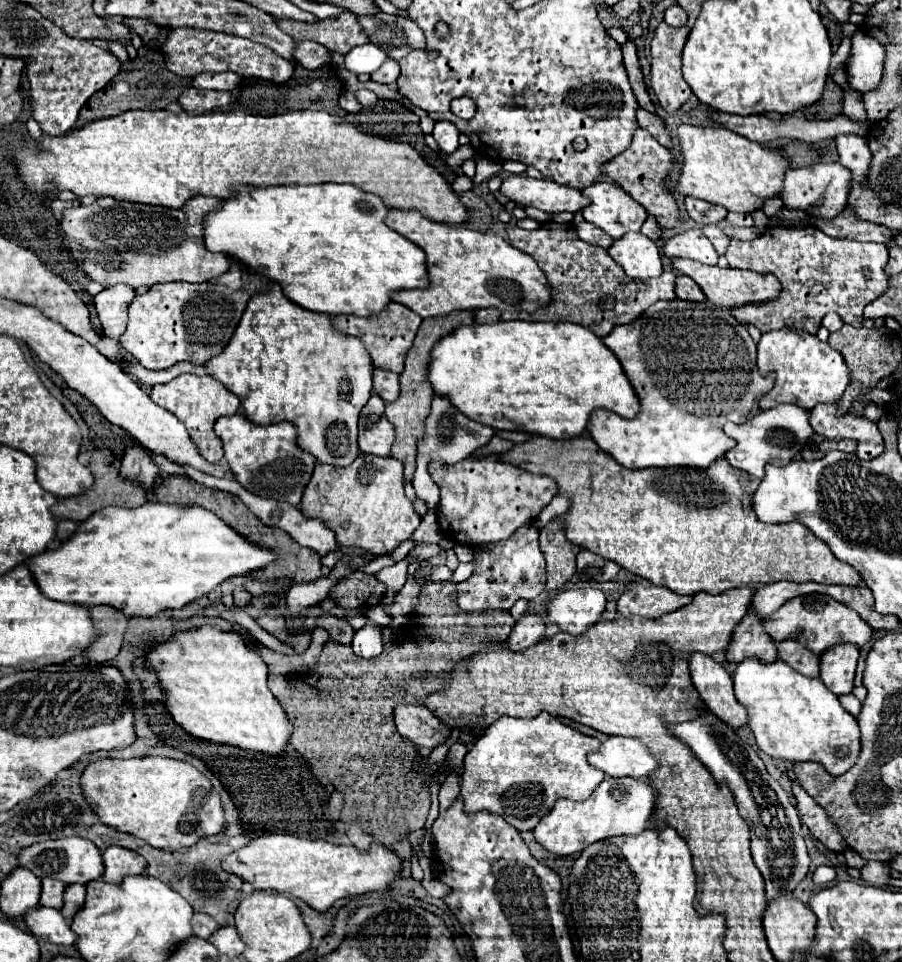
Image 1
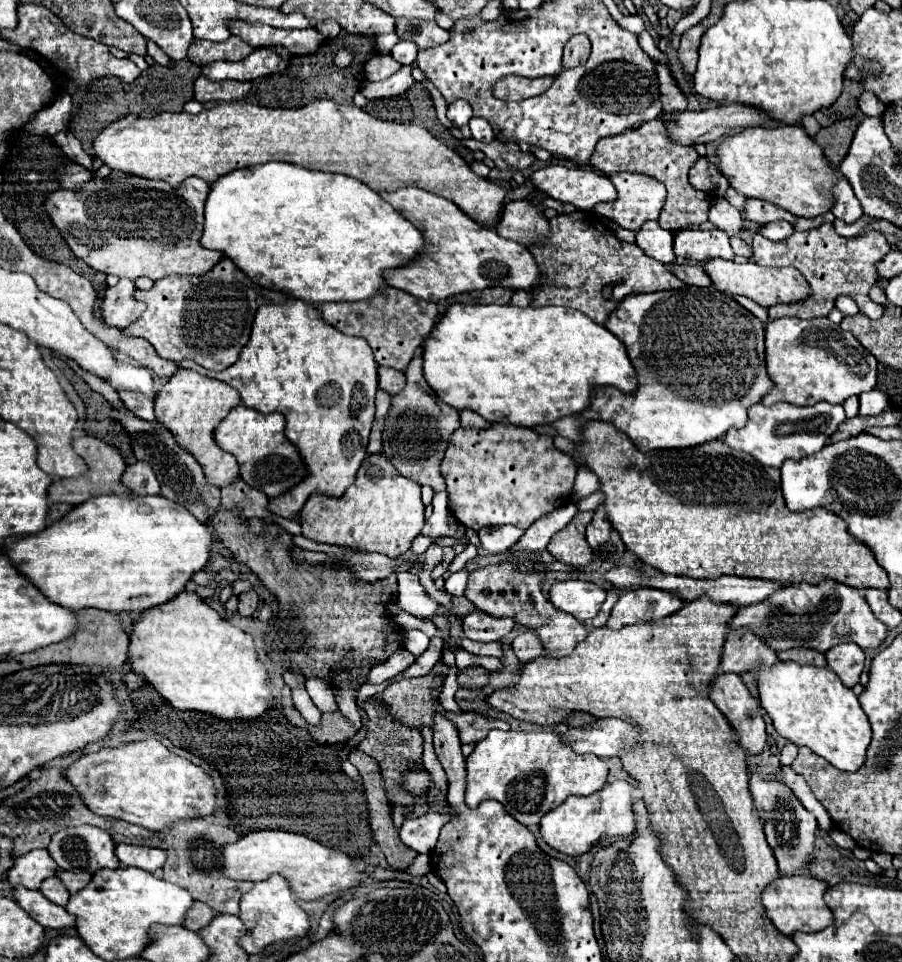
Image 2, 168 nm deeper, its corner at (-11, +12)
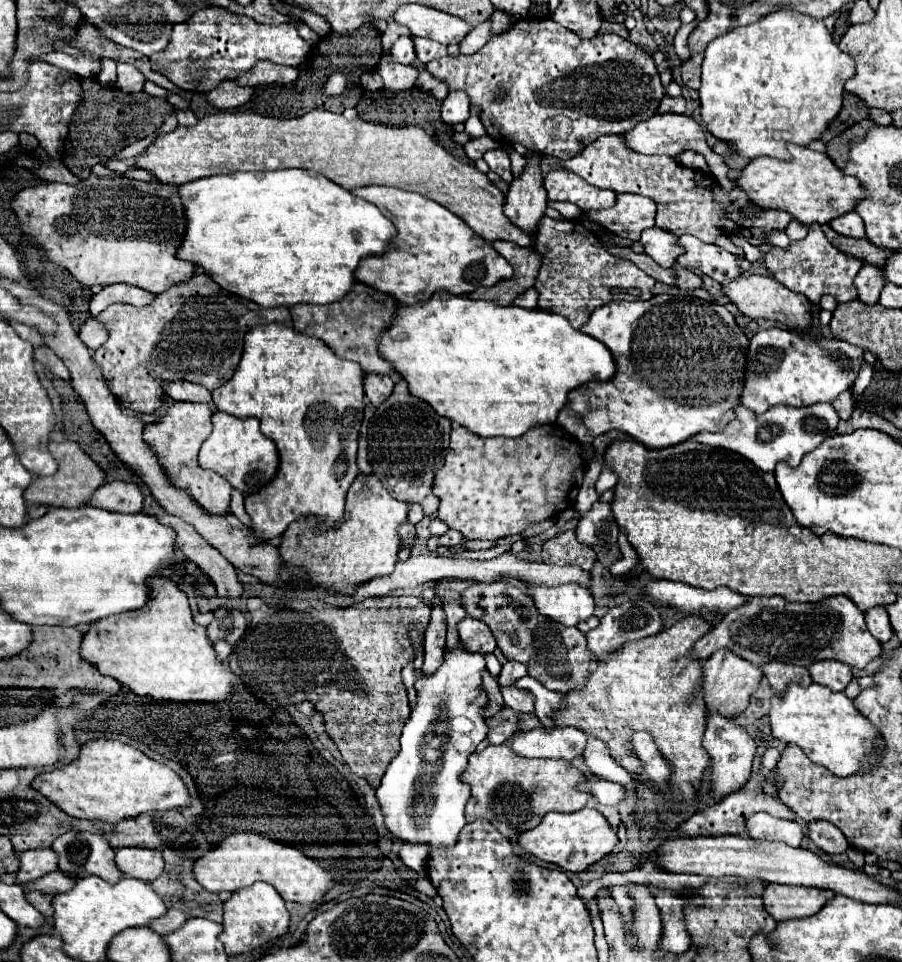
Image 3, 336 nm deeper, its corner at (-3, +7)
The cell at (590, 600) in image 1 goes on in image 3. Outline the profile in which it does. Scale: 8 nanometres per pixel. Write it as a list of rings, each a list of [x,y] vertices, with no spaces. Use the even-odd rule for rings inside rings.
[[[576,583],[560,587],[528,585],[528,595],[532,597],[540,615],[556,619],[564,625],[576,625],[594,613],[594,599],[590,589]]]

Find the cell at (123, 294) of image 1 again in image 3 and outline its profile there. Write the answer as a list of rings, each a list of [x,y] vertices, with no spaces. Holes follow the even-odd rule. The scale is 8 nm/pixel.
[[[90,317],[78,331],[78,337],[88,349],[98,349],[106,341],[106,335],[108,333],[104,331],[104,325],[96,317]]]

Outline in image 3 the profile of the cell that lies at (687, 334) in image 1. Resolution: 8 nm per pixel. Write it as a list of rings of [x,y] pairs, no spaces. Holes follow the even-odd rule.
[[[656,295],[650,301],[604,303],[592,311],[580,329],[602,341],[616,363],[616,373],[608,381],[590,381],[568,393],[566,407],[558,413],[558,423],[580,443],[590,443],[606,431],[620,429],[644,447],[664,449],[690,439],[700,431],[718,431],[734,419],[734,407],[744,389],[744,365],[748,339],[736,325],[732,313],[716,303],[692,295]]]

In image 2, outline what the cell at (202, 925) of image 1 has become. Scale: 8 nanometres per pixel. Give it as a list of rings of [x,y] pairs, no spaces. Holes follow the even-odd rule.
[[[194,902],[192,910],[188,912],[188,918],[186,918],[184,926],[198,932],[198,930],[206,928],[206,926],[212,922],[214,916],[216,916],[216,912],[214,912],[208,904],[204,904],[204,902]]]

